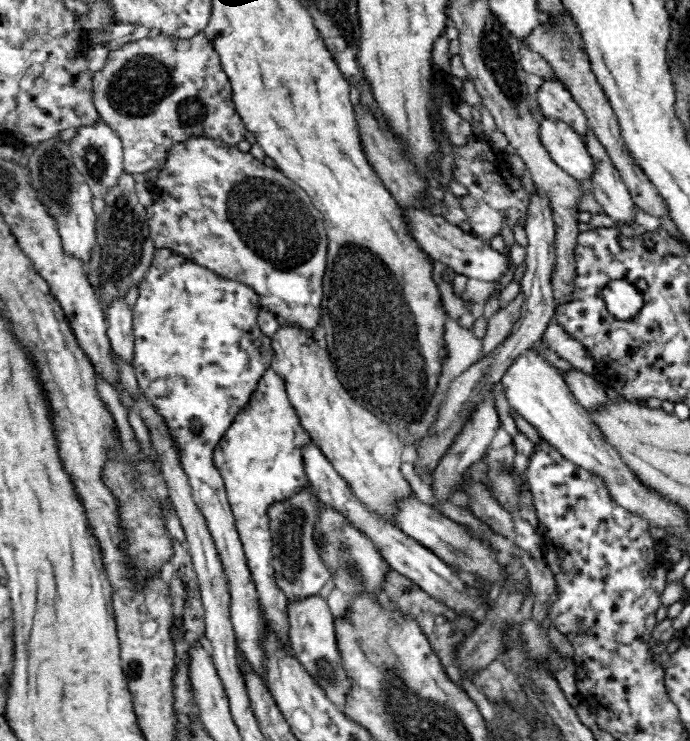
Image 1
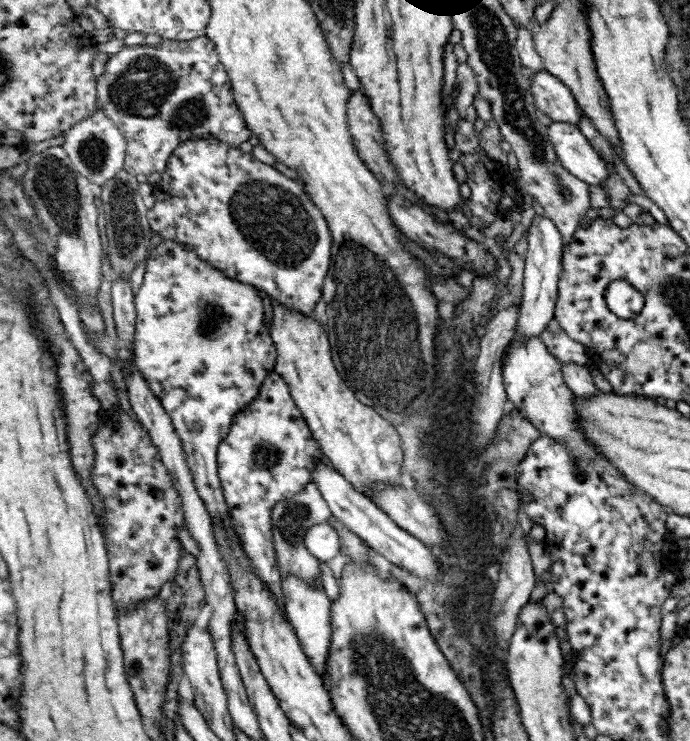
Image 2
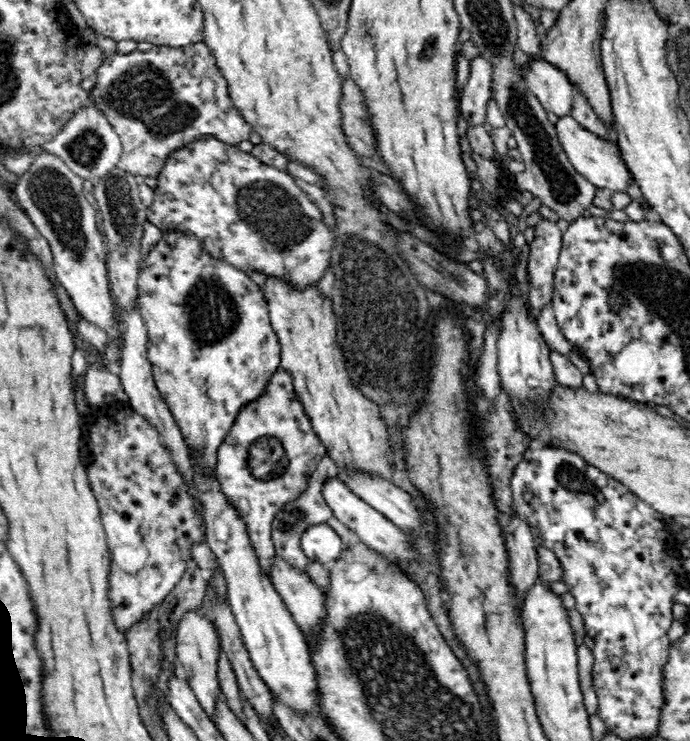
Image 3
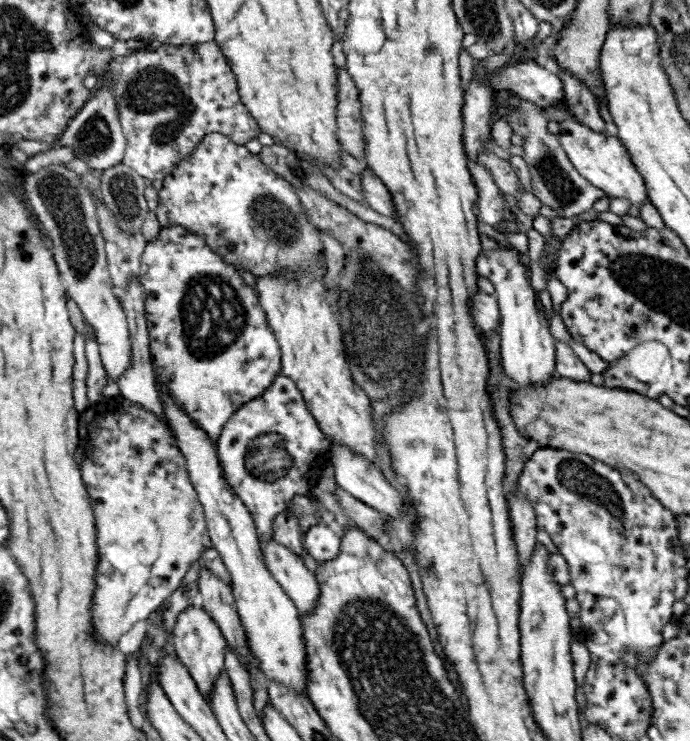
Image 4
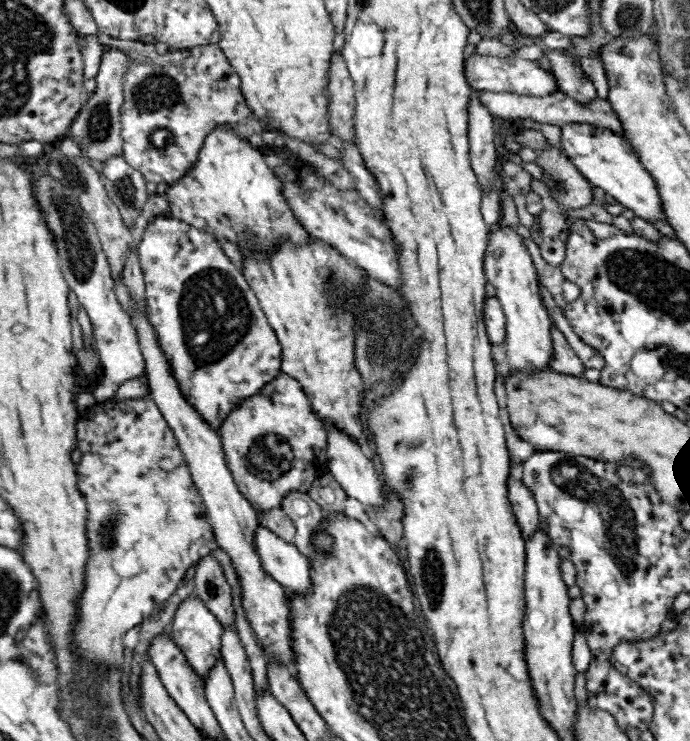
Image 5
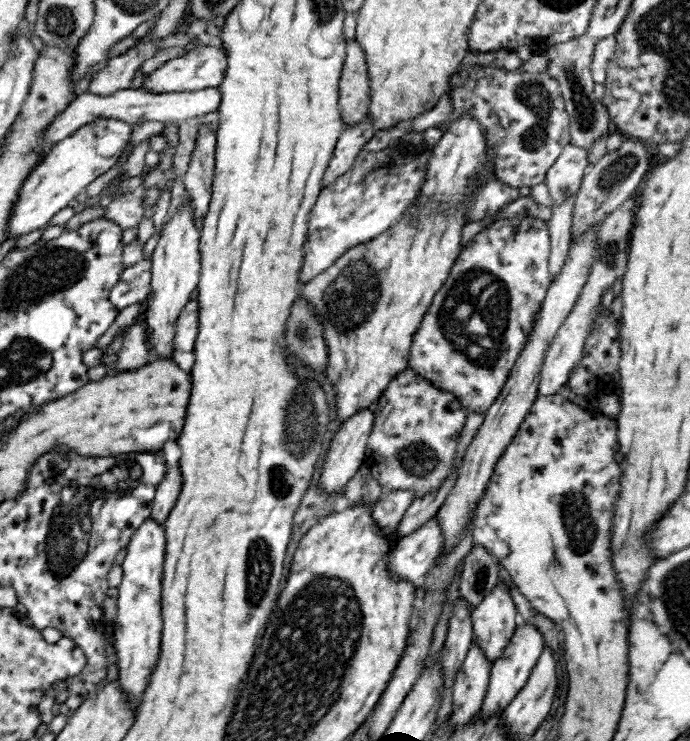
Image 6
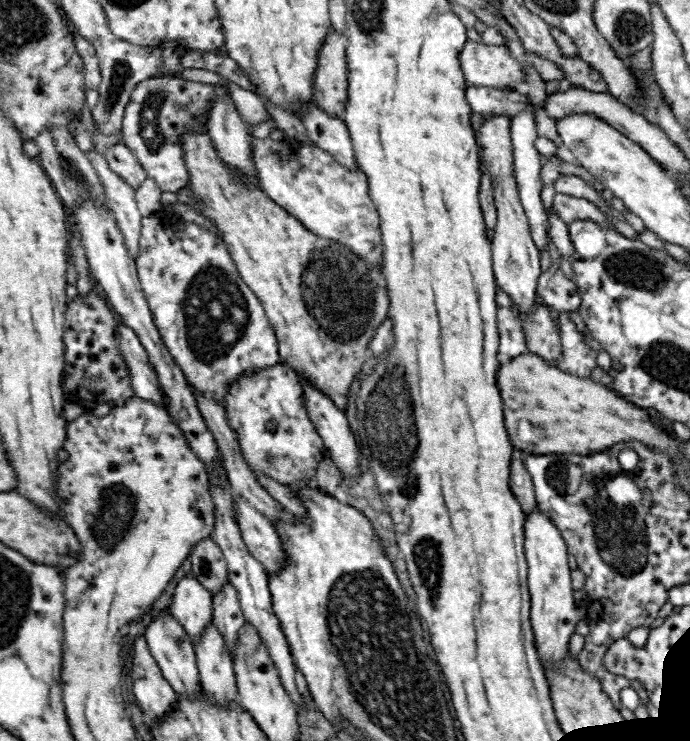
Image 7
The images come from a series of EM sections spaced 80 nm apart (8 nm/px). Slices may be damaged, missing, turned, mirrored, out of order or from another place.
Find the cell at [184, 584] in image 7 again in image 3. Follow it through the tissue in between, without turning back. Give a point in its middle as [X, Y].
[197, 645]

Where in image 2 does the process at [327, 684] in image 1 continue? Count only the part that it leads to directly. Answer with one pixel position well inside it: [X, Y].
[308, 610]

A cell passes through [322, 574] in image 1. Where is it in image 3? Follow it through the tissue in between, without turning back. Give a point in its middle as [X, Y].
[308, 509]

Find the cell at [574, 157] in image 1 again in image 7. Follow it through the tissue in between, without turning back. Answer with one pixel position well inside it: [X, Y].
[647, 191]

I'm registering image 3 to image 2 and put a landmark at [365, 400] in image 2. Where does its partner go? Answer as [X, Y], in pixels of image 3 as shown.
[364, 395]

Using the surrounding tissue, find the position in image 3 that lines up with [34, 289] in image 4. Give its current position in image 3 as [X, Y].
[33, 290]

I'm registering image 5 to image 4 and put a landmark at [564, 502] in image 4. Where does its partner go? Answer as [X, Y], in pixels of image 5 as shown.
[564, 502]

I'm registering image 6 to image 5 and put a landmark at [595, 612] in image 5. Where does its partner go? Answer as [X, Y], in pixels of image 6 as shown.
[94, 612]

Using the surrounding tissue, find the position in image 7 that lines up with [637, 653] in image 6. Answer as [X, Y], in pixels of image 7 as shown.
[52, 653]

